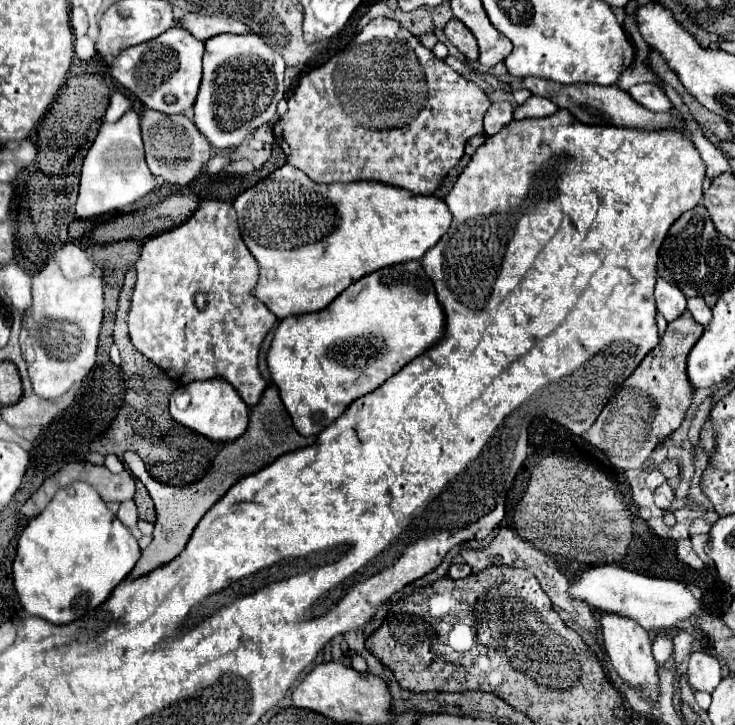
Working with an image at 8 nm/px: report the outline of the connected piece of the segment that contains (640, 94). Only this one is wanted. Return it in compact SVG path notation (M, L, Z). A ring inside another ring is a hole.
M636 84L630 88L630 96L652 112L666 112L672 108L672 102L658 84Z

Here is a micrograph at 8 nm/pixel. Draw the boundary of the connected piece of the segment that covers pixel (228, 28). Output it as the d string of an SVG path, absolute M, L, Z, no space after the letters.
M184 14L178 20L178 26L190 32L198 40L208 40L216 34L232 32L232 34L246 34L250 32L248 26L234 18L224 18L224 16L202 16L202 14Z

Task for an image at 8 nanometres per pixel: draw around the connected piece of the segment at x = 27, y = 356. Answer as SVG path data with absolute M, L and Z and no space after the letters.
M50 262L42 272L32 278L32 306L24 312L22 332L20 332L20 346L24 360L28 364L32 388L36 396L42 398L58 398L68 392L76 382L82 382L88 372L96 364L96 348L98 348L98 334L104 316L104 280L100 276L86 276L80 280L66 280L60 268Z

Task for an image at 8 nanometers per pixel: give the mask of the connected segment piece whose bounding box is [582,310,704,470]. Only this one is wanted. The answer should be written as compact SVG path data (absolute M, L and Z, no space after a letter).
M686 310L680 318L668 324L656 350L648 352L640 368L624 380L610 404L604 406L594 426L582 436L592 446L600 448L614 468L636 470L642 468L652 450L662 444L680 424L692 402L692 388L686 376L686 358L692 346L702 336L702 326Z

